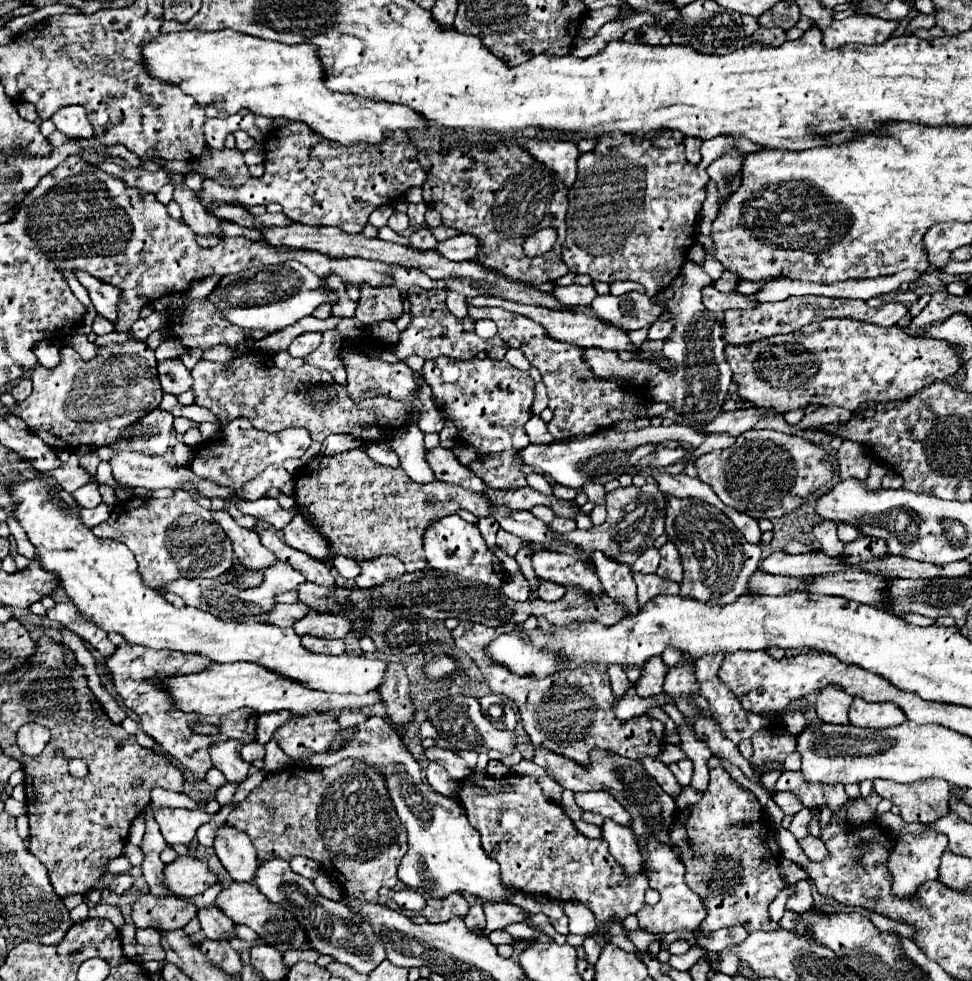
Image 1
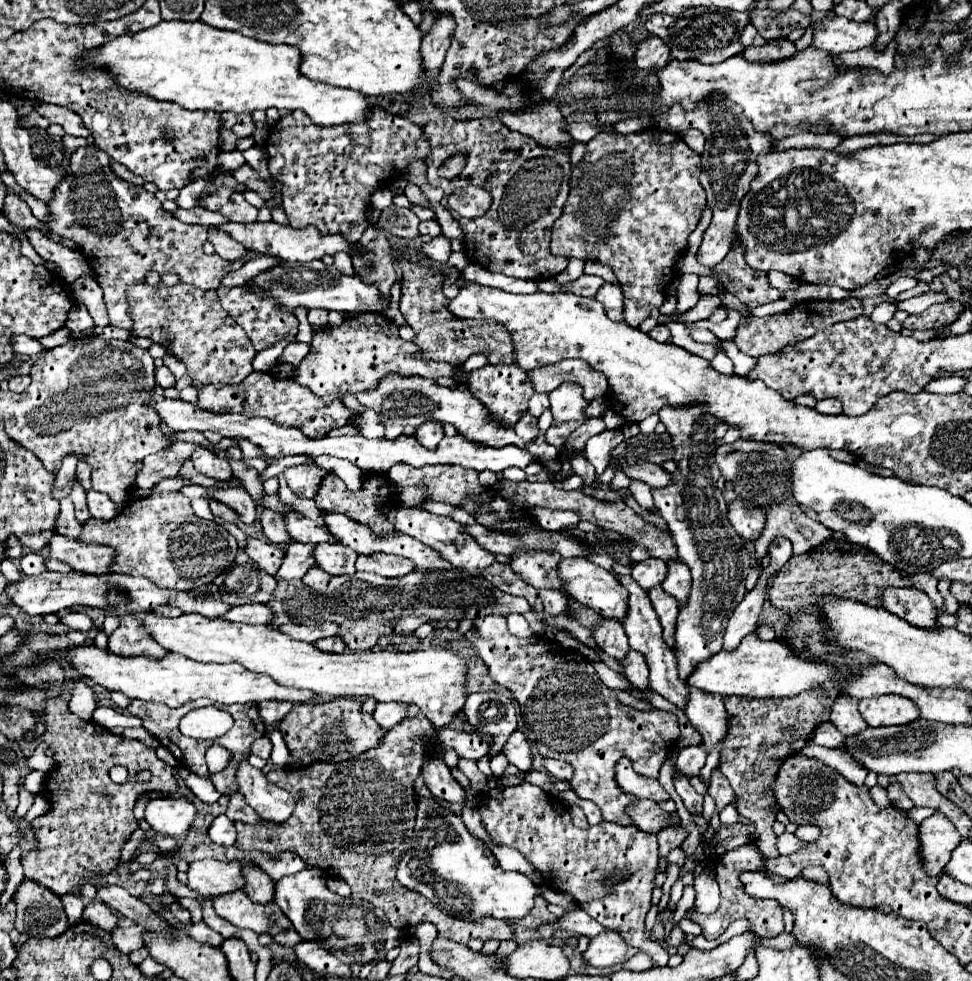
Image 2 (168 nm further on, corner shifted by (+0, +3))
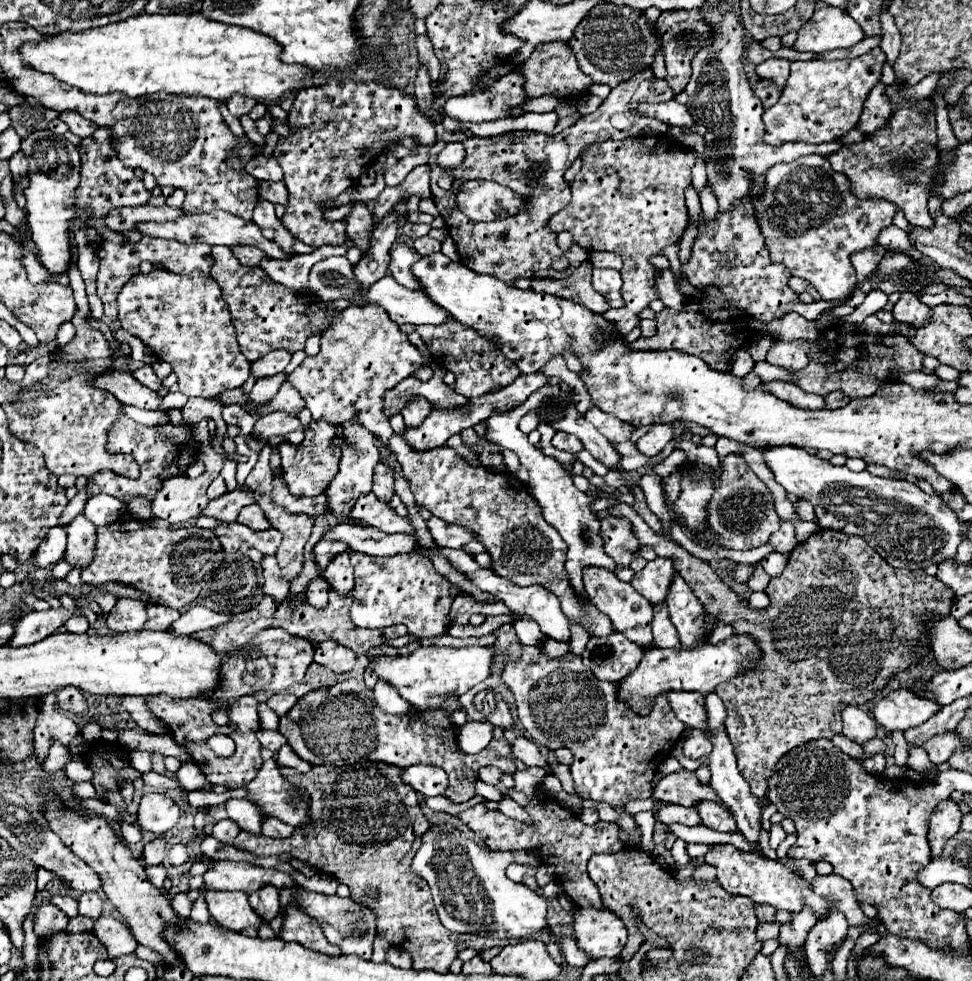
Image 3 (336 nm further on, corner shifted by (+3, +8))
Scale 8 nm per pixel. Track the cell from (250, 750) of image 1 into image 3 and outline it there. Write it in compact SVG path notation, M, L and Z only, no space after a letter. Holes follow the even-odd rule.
M259 729L259 731L257 731L257 739L259 739L261 747L271 749L273 753L287 743L285 737L283 737L279 731L265 731L265 729Z

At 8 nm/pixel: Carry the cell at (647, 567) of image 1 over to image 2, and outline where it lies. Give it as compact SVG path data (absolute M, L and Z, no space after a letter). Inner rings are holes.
M648 558L644 562L638 562L632 568L632 578L646 592L652 590L654 586L660 586L664 582L666 574L668 574L668 566L662 560L656 560L656 558Z

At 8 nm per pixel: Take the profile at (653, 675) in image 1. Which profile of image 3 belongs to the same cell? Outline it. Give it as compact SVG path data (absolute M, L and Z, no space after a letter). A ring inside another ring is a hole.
M613 633L605 639L591 637L585 649L583 663L593 671L597 679L621 681L625 679L625 675L637 669L641 655L641 647L637 647L625 635Z

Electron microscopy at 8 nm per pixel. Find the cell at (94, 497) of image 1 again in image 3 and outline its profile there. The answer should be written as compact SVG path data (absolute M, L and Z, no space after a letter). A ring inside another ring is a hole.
M93 495L85 505L85 517L93 521L93 525L109 525L121 519L127 513L127 505L111 495Z

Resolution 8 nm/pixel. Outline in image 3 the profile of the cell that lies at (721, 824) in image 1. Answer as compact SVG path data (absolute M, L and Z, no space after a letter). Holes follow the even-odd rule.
M767 903L757 905L757 919L759 921L775 921L775 913L777 913L777 909L773 905L767 905Z

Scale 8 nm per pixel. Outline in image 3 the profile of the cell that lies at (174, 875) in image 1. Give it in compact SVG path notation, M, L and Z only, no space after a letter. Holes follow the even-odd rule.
M213 861L213 867L209 867L203 873L203 881L205 881L205 889L245 891L245 893L251 893L269 883L279 889L297 887L291 875L279 869L265 869L265 867L255 867L251 863L237 863L237 861Z

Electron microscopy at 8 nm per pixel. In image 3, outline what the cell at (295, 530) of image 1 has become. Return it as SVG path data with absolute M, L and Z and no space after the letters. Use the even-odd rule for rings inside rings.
M349 553L335 555L329 561L329 567L323 569L323 577L335 591L347 595L353 589L353 567L349 563Z

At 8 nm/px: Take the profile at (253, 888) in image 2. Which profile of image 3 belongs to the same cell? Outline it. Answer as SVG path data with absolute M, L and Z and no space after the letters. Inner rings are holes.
M261 887L249 893L249 903L265 921L271 921L279 911L279 889L277 887Z

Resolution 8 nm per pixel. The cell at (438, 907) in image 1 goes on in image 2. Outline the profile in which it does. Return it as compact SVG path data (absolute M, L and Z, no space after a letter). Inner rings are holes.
M416 712L412 720L406 720L404 724L396 724L396 728L388 730L388 736L384 738L384 744L374 748L372 752L364 752L364 756L356 756L352 760L346 760L344 764L310 764L302 766L298 770L294 768L280 768L268 772L268 780L272 784L278 784L280 788L298 794L298 806L294 814L284 822L284 824L242 824L236 822L238 830L238 840L236 848L240 850L262 850L268 854L280 854L280 852L296 852L308 866L324 870L328 876L340 876L342 880L348 882L352 888L352 898L356 900L366 900L386 912L390 918L390 924L394 928L406 928L406 926L416 926L420 922L430 922L438 928L438 934L458 942L458 944L468 944L472 938L480 940L516 940L514 928L506 920L456 920L440 908L436 908L428 898L420 896L418 892L412 892L404 888L396 880L396 868L398 862L402 860L404 852L408 850L408 840L412 840L414 832L414 822L416 822L416 792L414 792L414 780L418 778L422 764L426 762L426 740L428 736L434 734L434 728ZM374 890L382 890L380 896L374 894Z

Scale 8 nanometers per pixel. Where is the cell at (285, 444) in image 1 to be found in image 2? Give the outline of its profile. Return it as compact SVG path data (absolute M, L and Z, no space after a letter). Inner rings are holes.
M196 448L190 458L198 472L202 472L214 480L228 480L232 474L230 462L226 458L218 458L216 454L212 454L206 448Z

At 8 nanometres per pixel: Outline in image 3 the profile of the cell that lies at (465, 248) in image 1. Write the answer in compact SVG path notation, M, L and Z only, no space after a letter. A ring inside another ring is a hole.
M427 235L427 237L415 239L415 241L413 241L413 247L415 247L415 251L417 251L419 255L431 255L431 253L441 251L441 241L431 239L431 237Z

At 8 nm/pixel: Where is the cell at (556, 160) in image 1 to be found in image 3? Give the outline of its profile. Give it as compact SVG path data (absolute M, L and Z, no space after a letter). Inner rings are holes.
M519 67L495 81L491 87L477 85L469 97L453 97L445 103L445 115L459 121L497 121L511 117L511 109L523 107L529 101L525 95L525 77Z

